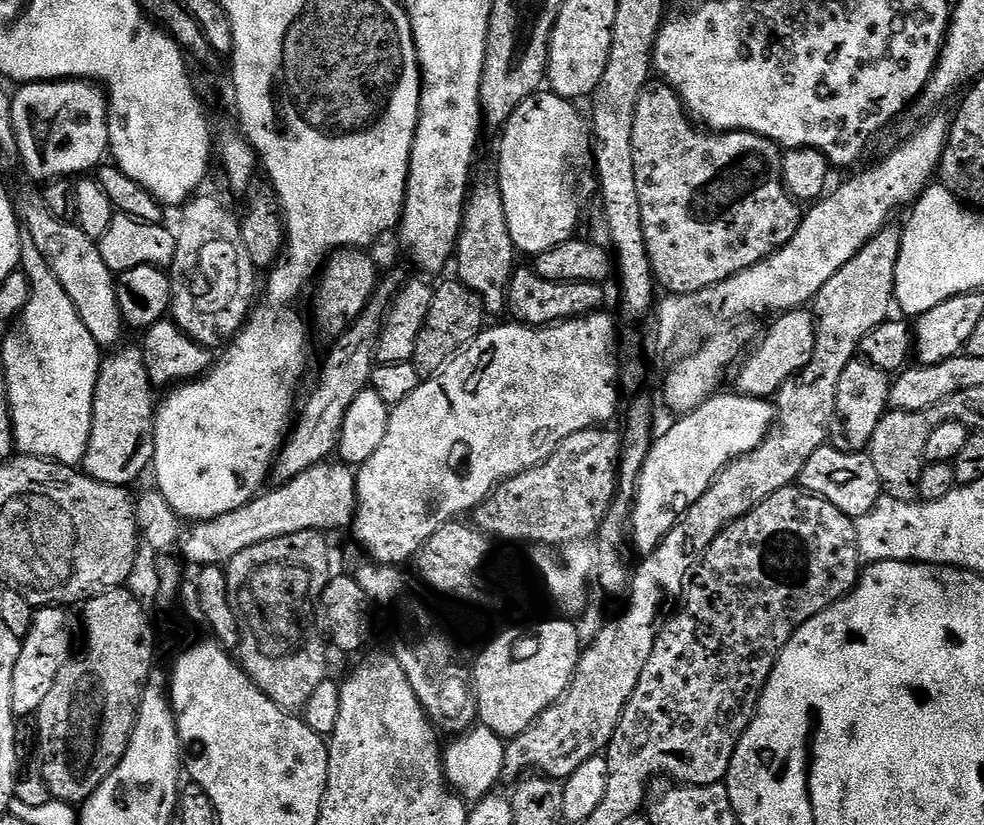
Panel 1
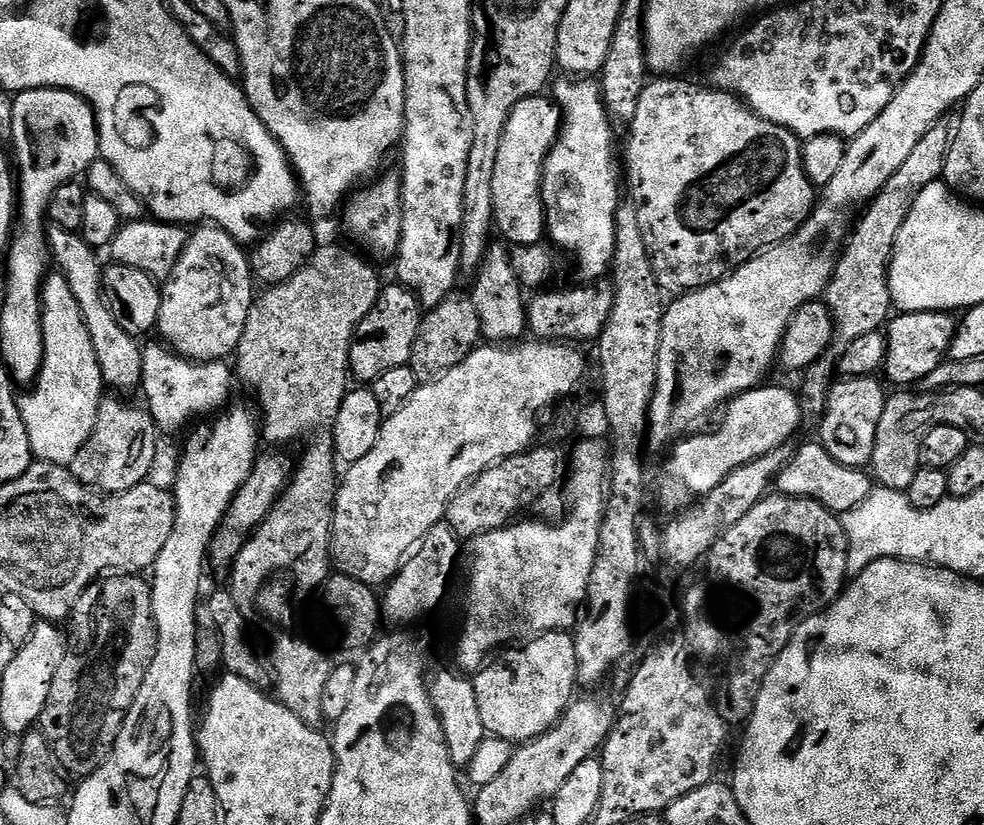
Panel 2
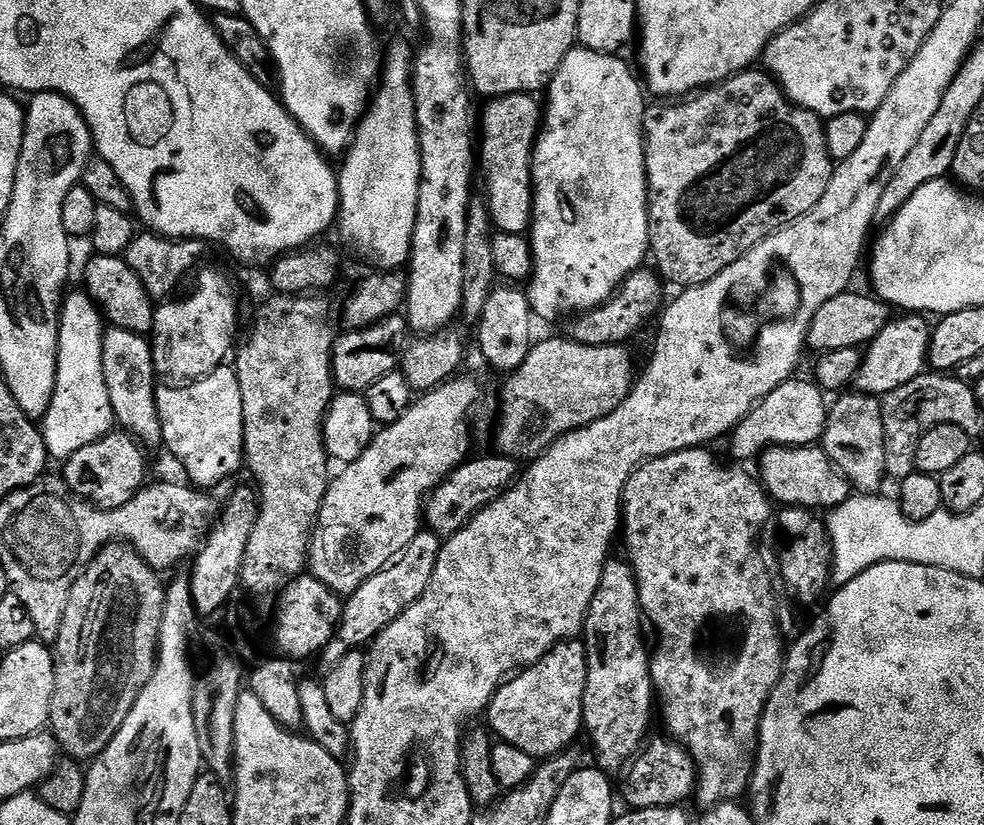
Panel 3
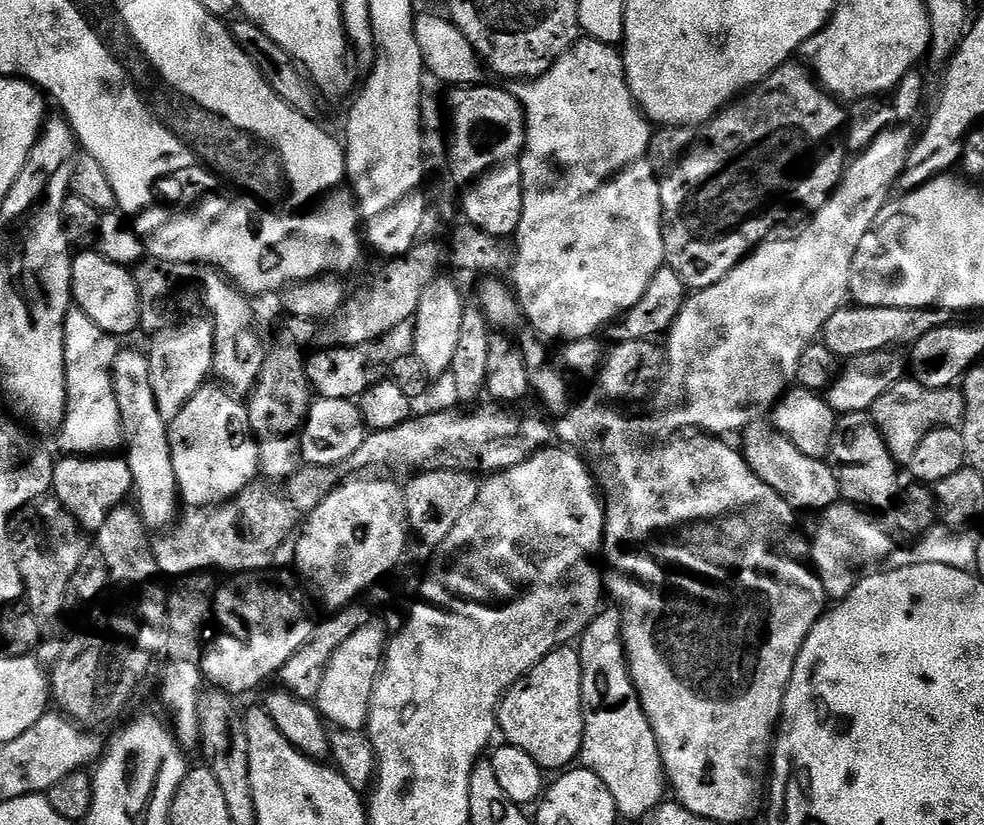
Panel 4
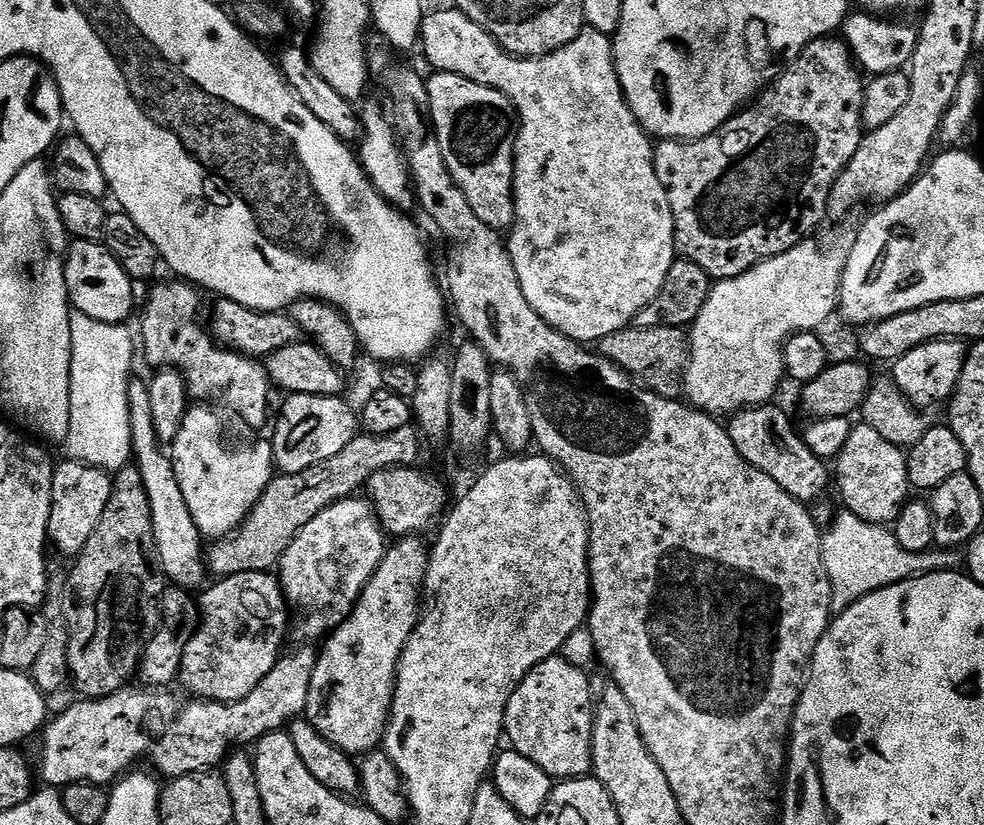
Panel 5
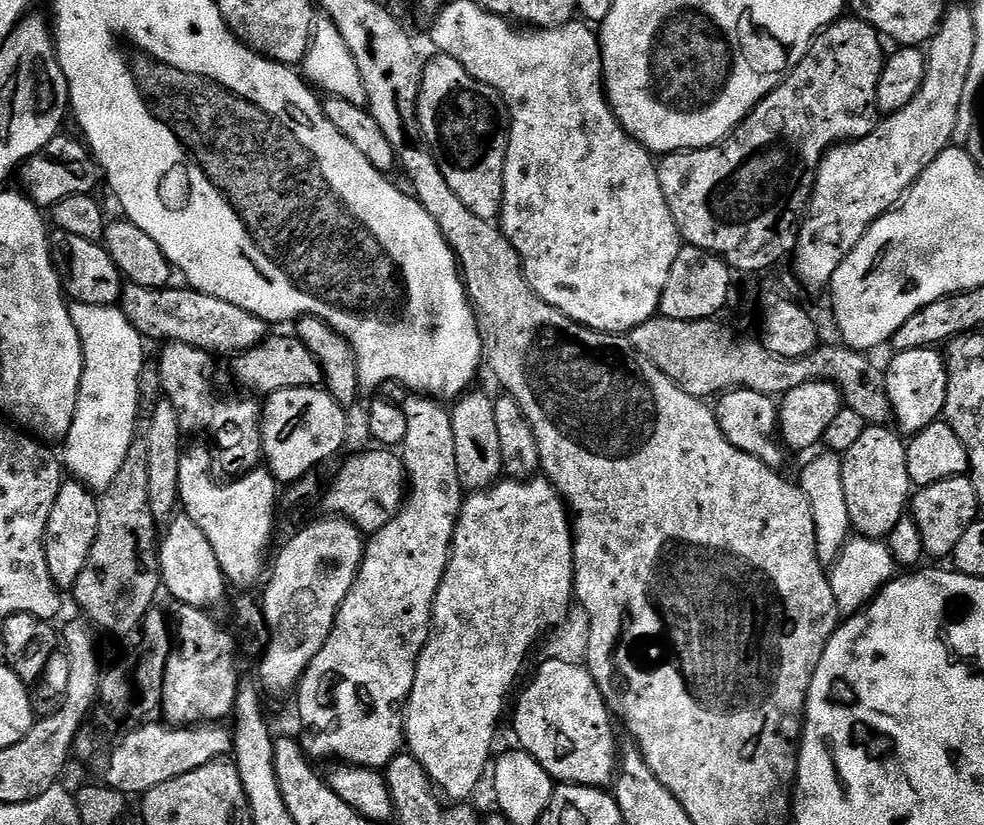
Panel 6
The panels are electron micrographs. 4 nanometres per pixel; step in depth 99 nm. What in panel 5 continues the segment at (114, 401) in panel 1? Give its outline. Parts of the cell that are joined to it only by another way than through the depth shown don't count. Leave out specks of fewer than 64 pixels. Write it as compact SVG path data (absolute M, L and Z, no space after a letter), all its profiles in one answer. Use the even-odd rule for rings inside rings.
M65 459L63 463L57 463L52 473L52 513L48 523L48 538L53 549L56 547L62 555L75 558L86 546L86 542L90 542L90 534L94 534L98 522L102 522L106 502L110 502L113 477L100 468L83 464L81 460Z

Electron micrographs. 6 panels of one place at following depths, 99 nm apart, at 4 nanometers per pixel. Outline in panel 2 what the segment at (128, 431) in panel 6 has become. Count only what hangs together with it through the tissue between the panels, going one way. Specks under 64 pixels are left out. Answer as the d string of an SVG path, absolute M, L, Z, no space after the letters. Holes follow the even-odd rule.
M62 274L49 275L45 283L42 330L44 365L34 387L28 390L33 392L25 396L23 393L18 403L22 422L26 422L26 434L30 434L33 457L46 464L68 466L94 430L106 385L78 298L74 298L74 290L70 290L70 282Z

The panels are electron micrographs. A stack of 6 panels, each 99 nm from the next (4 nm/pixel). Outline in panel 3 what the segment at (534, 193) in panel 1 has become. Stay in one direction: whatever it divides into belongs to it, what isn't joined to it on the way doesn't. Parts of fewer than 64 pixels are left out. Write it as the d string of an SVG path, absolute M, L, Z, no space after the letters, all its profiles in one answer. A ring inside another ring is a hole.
M513 94L498 96L487 101L484 108L484 137L478 140L478 164L484 167L484 184L488 187L486 203L492 223L501 232L524 234L532 222L532 147L542 123L542 104L535 95Z

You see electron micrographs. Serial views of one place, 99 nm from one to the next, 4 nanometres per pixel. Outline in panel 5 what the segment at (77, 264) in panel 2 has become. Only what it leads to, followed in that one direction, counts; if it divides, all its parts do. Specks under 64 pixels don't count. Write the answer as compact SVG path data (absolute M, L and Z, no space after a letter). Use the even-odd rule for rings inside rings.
M147 379L129 380L128 401L130 402L130 434L134 467L142 474L146 498L150 498L152 529L160 567L173 585L179 585L185 590L193 590L192 588L196 587L199 589L205 583L204 576L206 577L206 544L186 506L186 498L182 498L182 486L178 486L171 455L162 447L158 434L154 434L154 417L150 410L150 390Z

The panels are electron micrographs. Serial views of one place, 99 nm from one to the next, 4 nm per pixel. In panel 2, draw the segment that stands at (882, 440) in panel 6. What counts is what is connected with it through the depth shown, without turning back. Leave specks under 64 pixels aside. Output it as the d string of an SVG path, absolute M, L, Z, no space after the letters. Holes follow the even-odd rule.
M845 376L837 379L828 392L818 440L844 466L867 469L871 465L874 438L878 434L878 418L882 418L886 399L885 385L880 385L878 381L876 376Z

